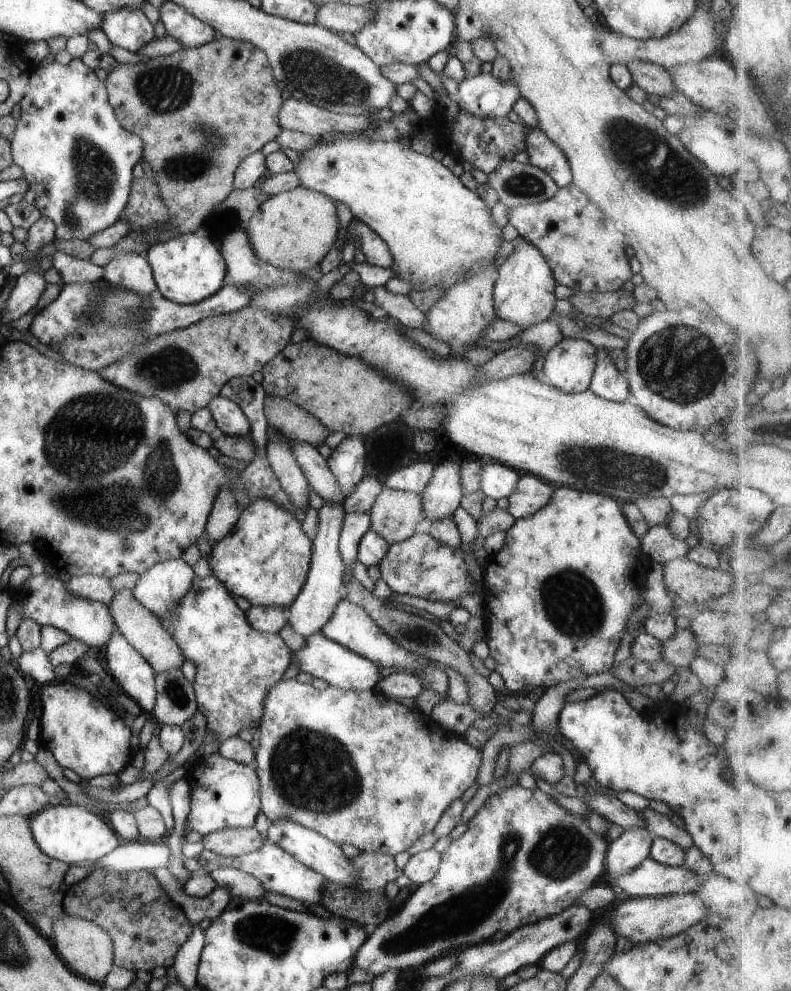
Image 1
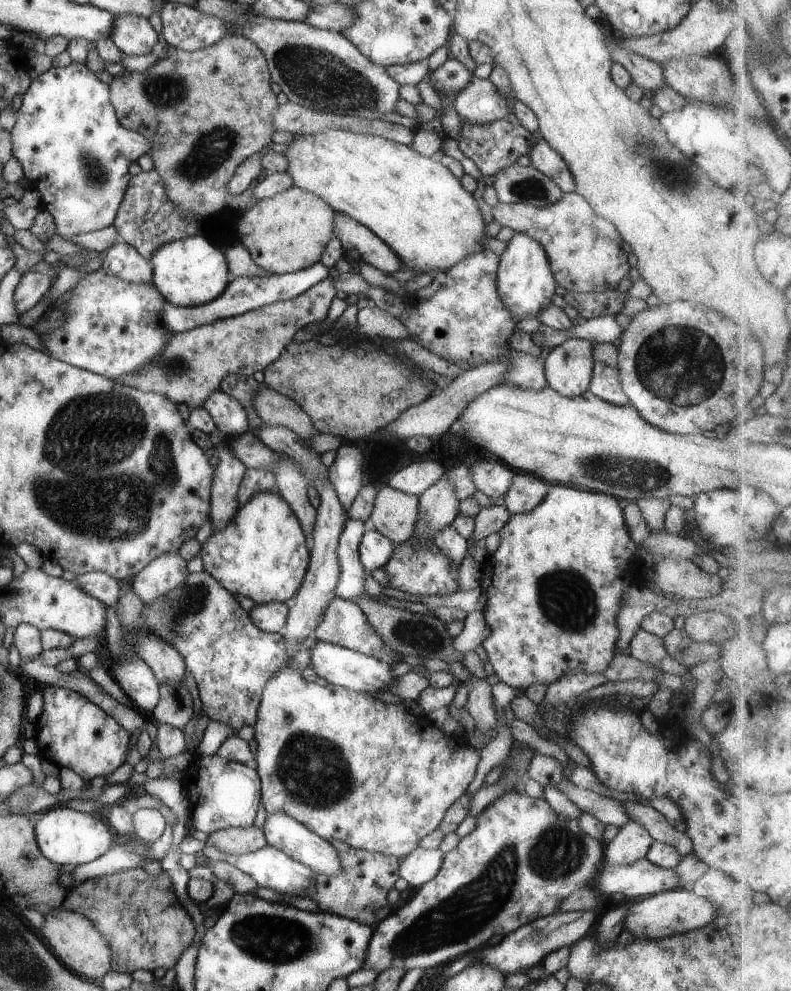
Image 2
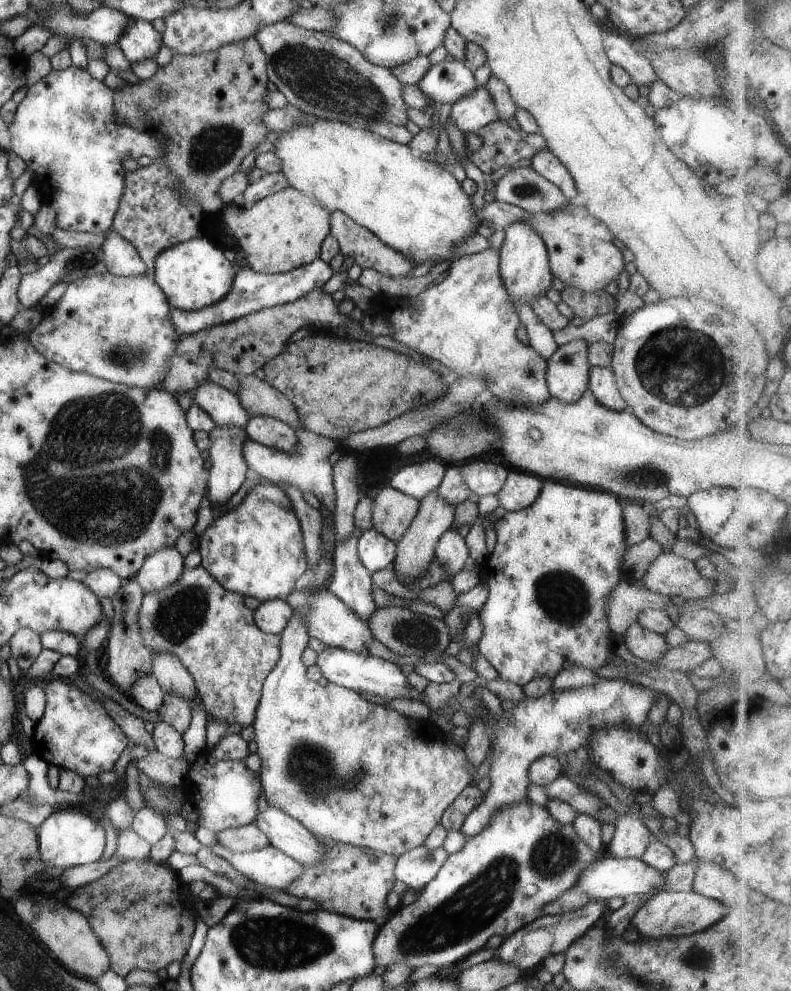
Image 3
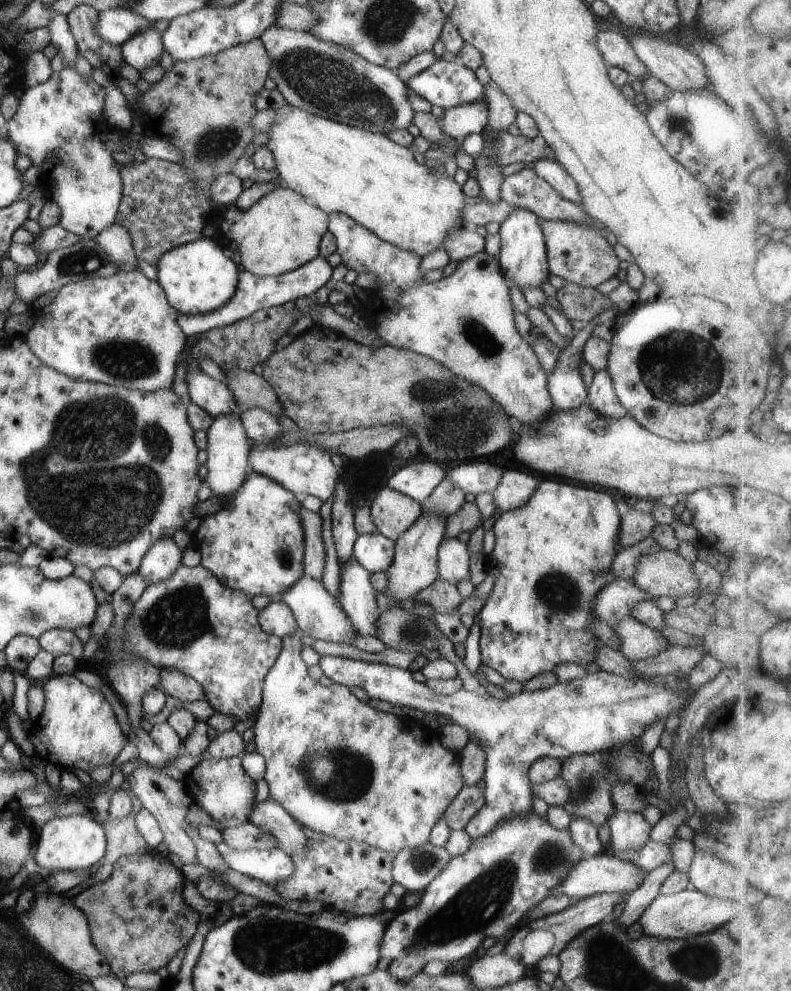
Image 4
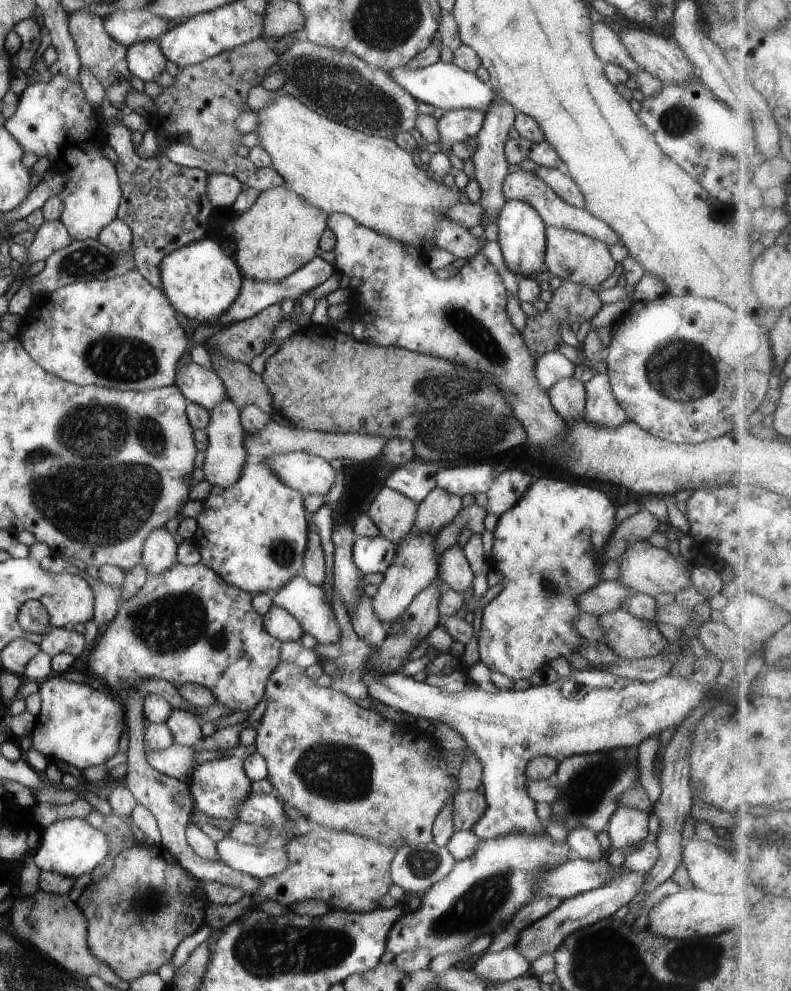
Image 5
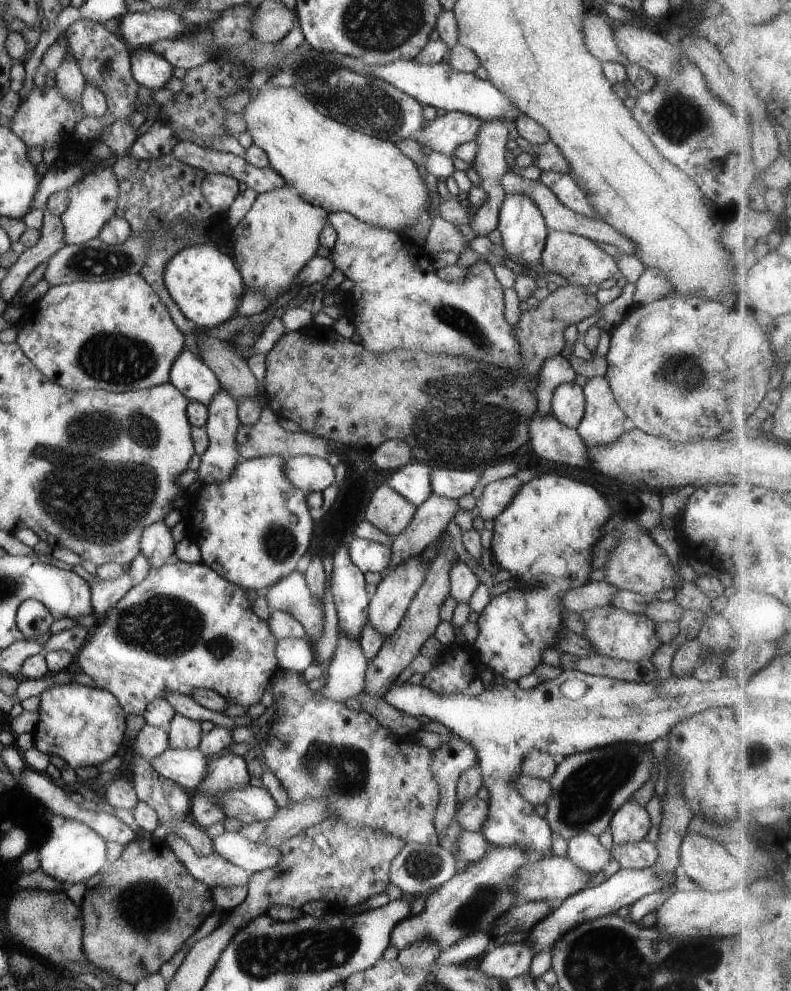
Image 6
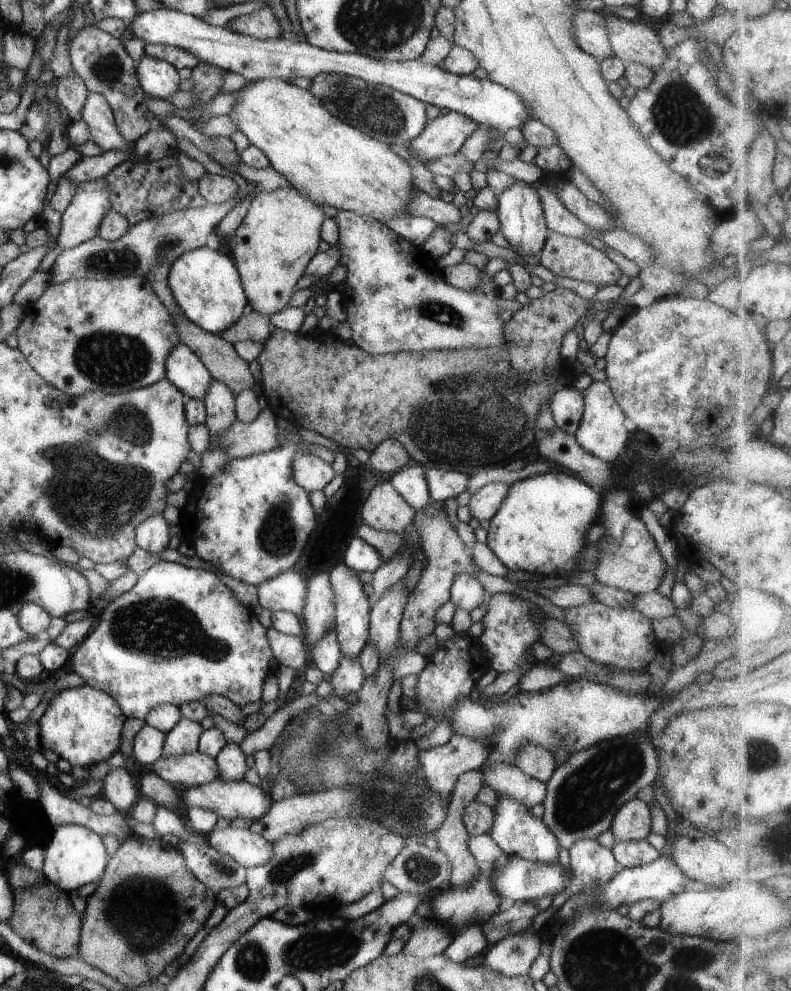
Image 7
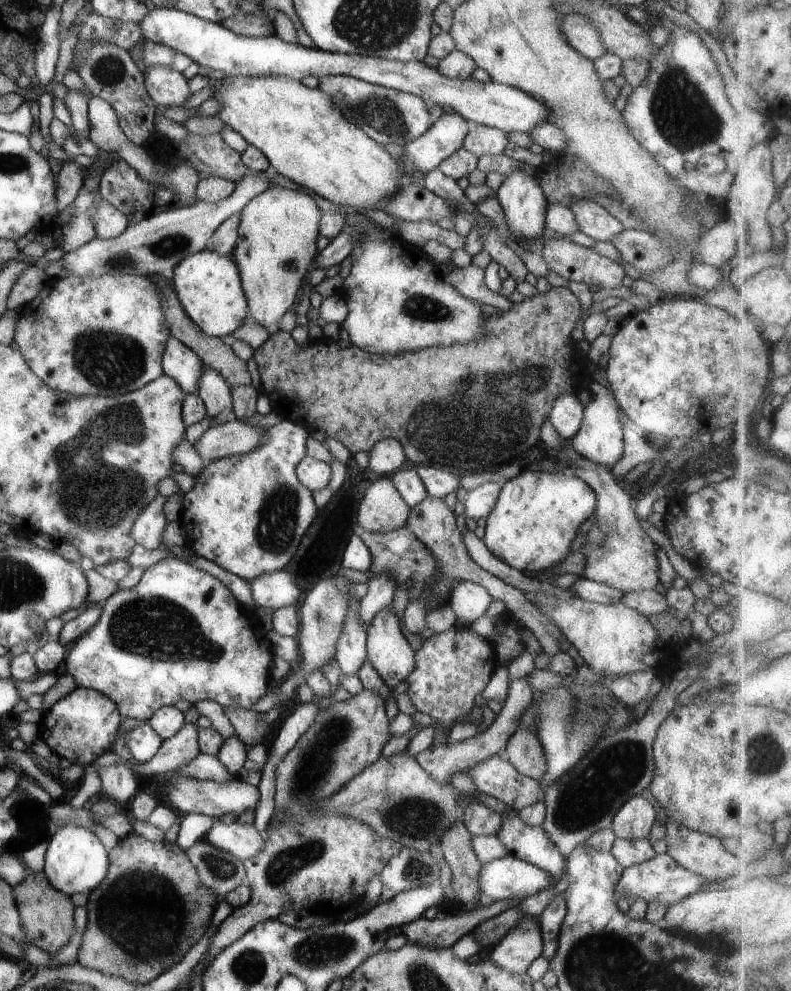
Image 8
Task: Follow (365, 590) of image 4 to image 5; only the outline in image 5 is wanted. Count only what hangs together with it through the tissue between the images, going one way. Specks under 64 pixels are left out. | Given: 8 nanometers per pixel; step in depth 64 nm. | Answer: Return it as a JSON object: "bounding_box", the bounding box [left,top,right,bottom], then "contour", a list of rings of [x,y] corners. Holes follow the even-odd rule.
{"bounding_box":[348,586,389,649],"contour":[[[363,586],[361,591],[363,592],[363,600],[359,603],[354,613],[348,614],[350,614],[351,624],[356,635],[364,643],[378,649],[389,634],[374,615],[371,598],[364,593]]]}

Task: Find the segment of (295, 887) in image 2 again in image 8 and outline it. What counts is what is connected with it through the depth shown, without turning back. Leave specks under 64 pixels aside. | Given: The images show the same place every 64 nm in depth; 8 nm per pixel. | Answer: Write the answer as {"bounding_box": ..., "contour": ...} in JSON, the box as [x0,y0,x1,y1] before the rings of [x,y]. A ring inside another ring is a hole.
{"bounding_box":[204,818,265,862],"contour":[[[219,818],[213,819],[204,840],[242,862],[258,854],[265,844],[265,838],[254,826],[238,824],[237,820],[233,824],[224,824]]]}

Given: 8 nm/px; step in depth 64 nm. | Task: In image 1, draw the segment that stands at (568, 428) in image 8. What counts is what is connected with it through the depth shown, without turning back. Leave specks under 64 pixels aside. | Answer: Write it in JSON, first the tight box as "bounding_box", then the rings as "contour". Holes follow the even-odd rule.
{"bounding_box":[542,337,596,394],"contour":[[[565,337],[544,354],[542,382],[570,394],[585,391],[594,374],[596,353],[591,342]]]}

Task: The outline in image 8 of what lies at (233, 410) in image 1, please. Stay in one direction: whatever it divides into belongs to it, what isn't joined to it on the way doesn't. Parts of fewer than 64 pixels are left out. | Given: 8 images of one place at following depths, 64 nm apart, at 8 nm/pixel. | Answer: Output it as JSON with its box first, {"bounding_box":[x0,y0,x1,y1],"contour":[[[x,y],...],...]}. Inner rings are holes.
{"bounding_box":[161,335,204,395],"contour":[[[171,335],[161,361],[165,375],[176,380],[182,392],[186,395],[198,392],[198,380],[204,374],[204,363],[192,349]]]}

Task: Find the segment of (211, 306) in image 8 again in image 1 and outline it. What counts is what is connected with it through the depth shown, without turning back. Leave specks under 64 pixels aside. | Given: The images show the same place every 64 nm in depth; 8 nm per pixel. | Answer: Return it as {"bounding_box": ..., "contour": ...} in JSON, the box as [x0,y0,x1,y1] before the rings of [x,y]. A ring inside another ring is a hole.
{"bounding_box":[144,231,226,304],"contour":[[[199,231],[186,233],[153,244],[144,254],[158,288],[158,294],[178,304],[196,304],[216,294],[226,278],[226,263],[220,250],[207,236]]]}

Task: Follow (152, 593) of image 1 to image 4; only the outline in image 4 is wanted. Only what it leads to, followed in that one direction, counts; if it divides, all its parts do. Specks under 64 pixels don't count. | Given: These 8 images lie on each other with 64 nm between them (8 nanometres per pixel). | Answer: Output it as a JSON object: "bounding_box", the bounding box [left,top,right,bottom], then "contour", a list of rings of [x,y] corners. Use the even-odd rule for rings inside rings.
{"bounding_box":[137,538,181,583],"contour":[[[160,538],[146,551],[137,572],[148,583],[168,579],[181,565],[181,548],[170,538]]]}

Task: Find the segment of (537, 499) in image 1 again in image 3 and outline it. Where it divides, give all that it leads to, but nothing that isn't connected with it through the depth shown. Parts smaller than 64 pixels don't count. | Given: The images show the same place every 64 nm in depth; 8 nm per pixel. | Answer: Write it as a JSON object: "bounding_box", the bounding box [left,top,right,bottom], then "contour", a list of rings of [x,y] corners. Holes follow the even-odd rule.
{"bounding_box":[497,469,542,511],"contour":[[[514,469],[506,479],[506,484],[497,492],[500,507],[507,511],[519,511],[532,506],[535,498],[538,498],[542,490],[540,477]]]}

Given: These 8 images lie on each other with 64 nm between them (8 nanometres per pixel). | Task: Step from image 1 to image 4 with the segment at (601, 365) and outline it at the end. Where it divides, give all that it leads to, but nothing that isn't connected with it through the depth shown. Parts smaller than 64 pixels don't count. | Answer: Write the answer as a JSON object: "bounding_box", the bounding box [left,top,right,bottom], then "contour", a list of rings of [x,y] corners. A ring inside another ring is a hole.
{"bounding_box":[587,370,627,420],"contour":[[[600,370],[595,373],[587,389],[587,406],[594,413],[611,420],[619,420],[627,415],[624,406],[616,397],[614,386],[608,372]]]}

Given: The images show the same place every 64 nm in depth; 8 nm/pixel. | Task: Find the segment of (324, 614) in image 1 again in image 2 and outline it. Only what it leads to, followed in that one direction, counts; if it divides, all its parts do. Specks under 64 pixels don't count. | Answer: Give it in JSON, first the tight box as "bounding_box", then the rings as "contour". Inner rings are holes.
{"bounding_box":[253,478,480,860],"contour":[[[329,478],[313,487],[320,494],[321,504],[310,540],[309,567],[282,631],[290,654],[288,664],[266,682],[253,726],[258,743],[255,769],[261,782],[261,803],[268,814],[284,812],[328,841],[346,842],[355,849],[397,856],[401,860],[418,847],[426,834],[440,826],[446,810],[466,793],[476,775],[480,751],[465,739],[438,730],[427,715],[408,712],[402,704],[384,703],[374,694],[354,692],[330,683],[320,686],[308,682],[302,678],[301,670],[290,666],[300,644],[318,628],[326,606],[336,597],[340,580],[338,541],[347,513]]]}

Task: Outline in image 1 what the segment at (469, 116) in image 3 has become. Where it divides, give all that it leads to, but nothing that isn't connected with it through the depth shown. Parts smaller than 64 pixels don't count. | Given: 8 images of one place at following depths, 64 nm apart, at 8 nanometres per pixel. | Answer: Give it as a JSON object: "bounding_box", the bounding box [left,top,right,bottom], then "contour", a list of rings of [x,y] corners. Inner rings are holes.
{"bounding_box":[459,72,521,118],"contour":[[[492,72],[459,82],[459,110],[480,118],[506,117],[521,97],[514,78],[498,80]]]}

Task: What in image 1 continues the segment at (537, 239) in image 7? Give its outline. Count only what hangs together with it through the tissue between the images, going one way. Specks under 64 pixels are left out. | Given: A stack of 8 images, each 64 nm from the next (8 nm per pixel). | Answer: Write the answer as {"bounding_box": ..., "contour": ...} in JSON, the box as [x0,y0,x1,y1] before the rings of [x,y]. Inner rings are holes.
{"bounding_box":[492,238,558,330],"contour":[[[518,238],[514,252],[500,261],[497,271],[499,275],[492,296],[494,296],[494,308],[498,318],[518,325],[522,330],[538,326],[551,318],[557,299],[554,296],[554,289],[558,282],[546,258],[536,246],[526,239]]]}

